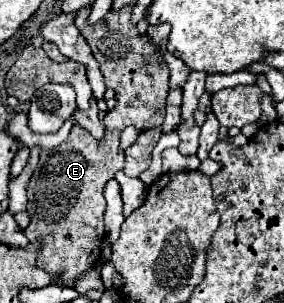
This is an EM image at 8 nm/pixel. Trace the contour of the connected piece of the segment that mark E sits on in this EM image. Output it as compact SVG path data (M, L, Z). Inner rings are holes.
M73 125L69 137L55 147L55 151L41 151L41 159L37 169L33 171L33 177L27 185L27 213L31 213L31 223L25 229L25 235L29 241L41 241L41 257L39 265L43 265L51 273L59 273L57 283L73 287L75 279L89 269L89 265L95 265L101 259L101 241L105 235L103 229L103 213L105 213L105 199L103 189L109 179L115 177L117 171L123 169L123 151L119 149L119 137L121 131L105 131L103 139L95 139L87 131L83 131L81 125Z

